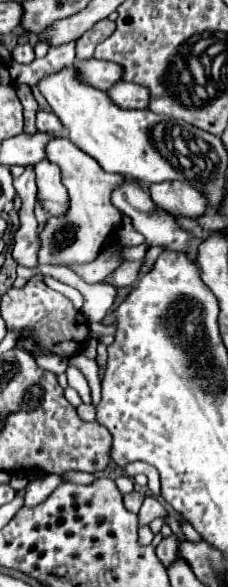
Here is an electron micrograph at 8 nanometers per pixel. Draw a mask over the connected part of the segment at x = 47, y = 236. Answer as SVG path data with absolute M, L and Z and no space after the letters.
M56 138L54 142L50 142L50 148L46 148L46 158L62 168L70 204L64 218L48 218L44 228L38 232L40 236L38 264L72 266L92 262L98 258L102 248L118 234L122 212L112 204L110 196L118 186L126 182L126 176L104 172L102 166L92 156L74 146L70 138Z

